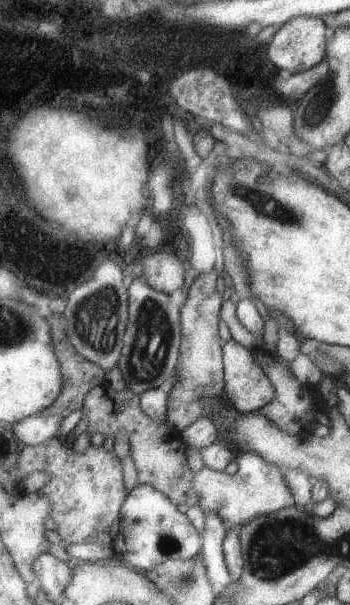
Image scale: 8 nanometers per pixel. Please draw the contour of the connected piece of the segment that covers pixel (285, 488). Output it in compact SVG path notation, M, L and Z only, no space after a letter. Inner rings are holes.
M239 453L240 471L232 475L205 466L196 473L194 483L202 498L202 507L206 511L219 512L228 522L230 530L248 525L259 515L279 512L291 506L299 506L296 494L291 490L284 475L284 468L273 465L257 453Z

